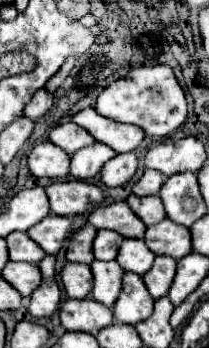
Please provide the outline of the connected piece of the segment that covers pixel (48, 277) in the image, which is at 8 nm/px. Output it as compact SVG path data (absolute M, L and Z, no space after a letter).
M46 255L38 263L38 267L42 273L42 283L30 295L30 303L28 303L28 313L36 319L50 317L58 309L58 303L60 303L60 289L56 285L56 277L54 277L54 257Z

